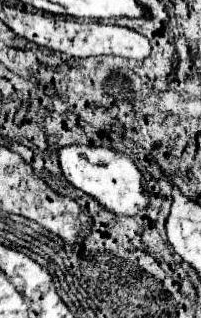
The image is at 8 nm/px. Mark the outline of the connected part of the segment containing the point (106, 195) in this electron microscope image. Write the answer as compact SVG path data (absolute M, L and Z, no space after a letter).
M62 146L58 148L60 168L66 180L86 192L88 196L96 198L106 210L120 214L120 216L134 216L138 214L148 202L148 188L144 176L136 168L130 156L106 146Z

